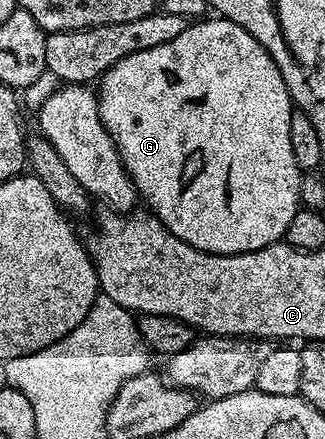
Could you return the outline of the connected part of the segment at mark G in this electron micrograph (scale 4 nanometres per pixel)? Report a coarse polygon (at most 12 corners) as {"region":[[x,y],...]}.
{"region":[[236,22],[97,81],[141,203],[212,256],[285,237],[295,109]]}

